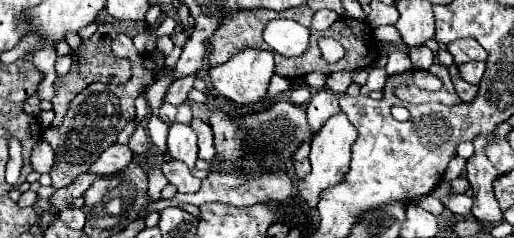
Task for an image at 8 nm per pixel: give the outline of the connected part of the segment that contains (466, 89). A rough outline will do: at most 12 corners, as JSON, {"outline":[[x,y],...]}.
{"outline":[[456,64],[448,70],[452,74],[454,90],[464,102],[472,102],[478,86],[460,82]]}

